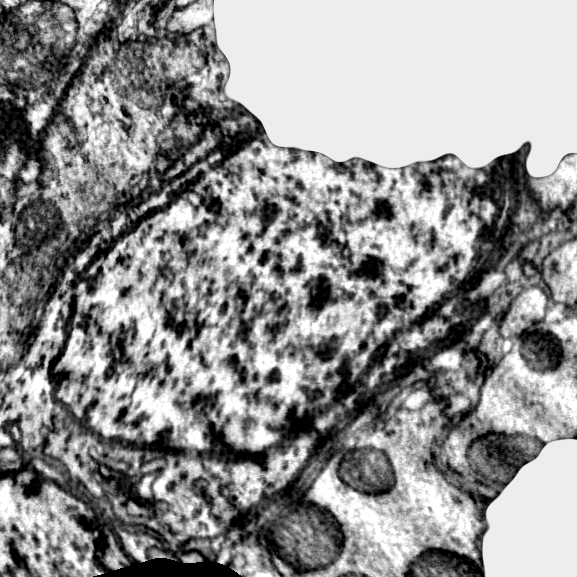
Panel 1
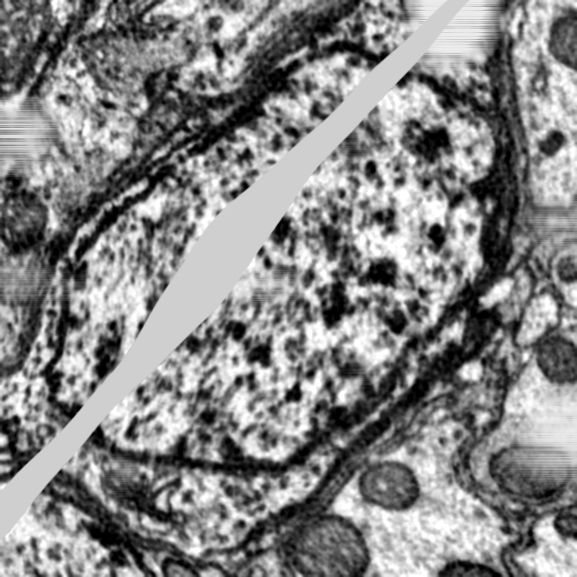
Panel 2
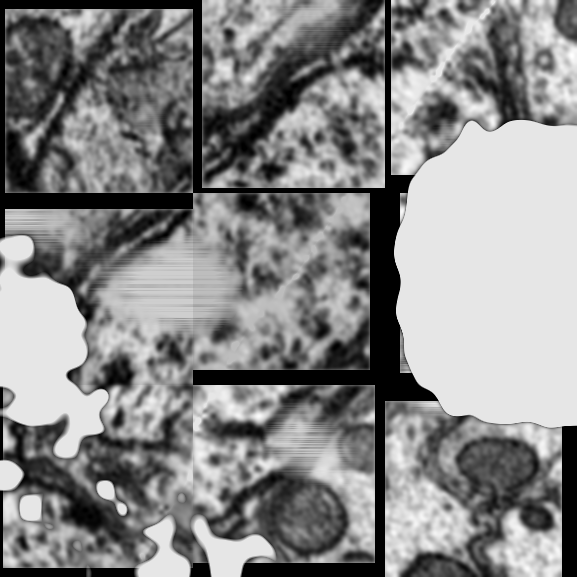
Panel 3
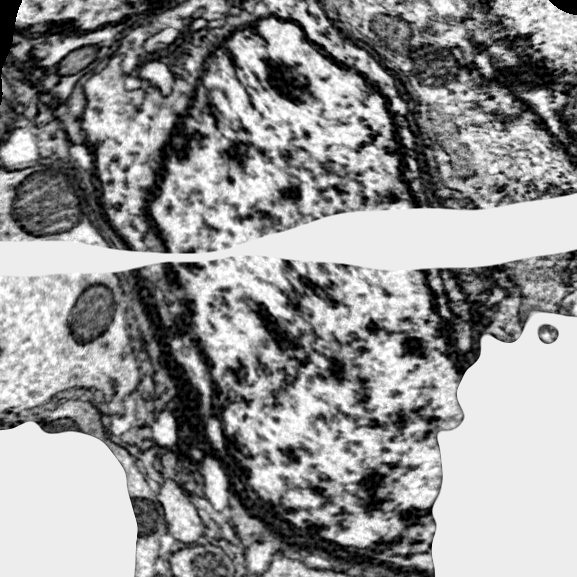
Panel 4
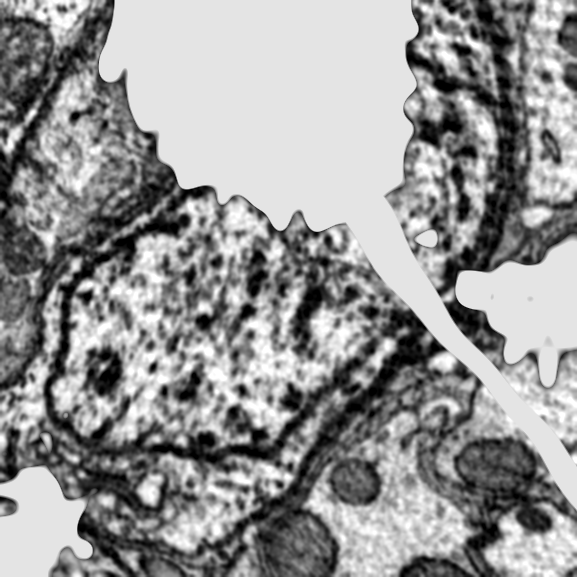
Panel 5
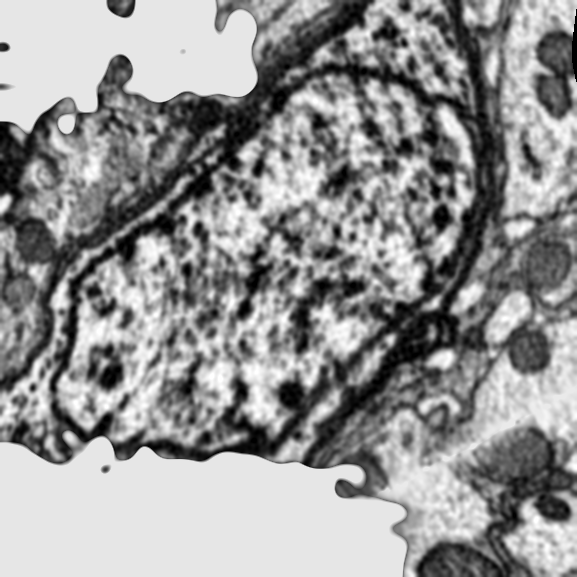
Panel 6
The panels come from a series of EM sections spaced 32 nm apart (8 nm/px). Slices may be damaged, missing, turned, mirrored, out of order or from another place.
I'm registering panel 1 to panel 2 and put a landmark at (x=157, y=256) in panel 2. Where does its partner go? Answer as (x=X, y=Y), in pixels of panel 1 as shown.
(x=177, y=269)

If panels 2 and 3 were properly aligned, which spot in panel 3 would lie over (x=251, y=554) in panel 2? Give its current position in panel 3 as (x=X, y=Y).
(x=235, y=523)

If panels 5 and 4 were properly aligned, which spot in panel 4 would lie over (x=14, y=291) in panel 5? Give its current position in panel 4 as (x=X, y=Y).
(x=398, y=41)

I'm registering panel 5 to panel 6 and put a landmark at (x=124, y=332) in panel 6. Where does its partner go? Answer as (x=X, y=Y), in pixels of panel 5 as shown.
(x=122, y=336)

